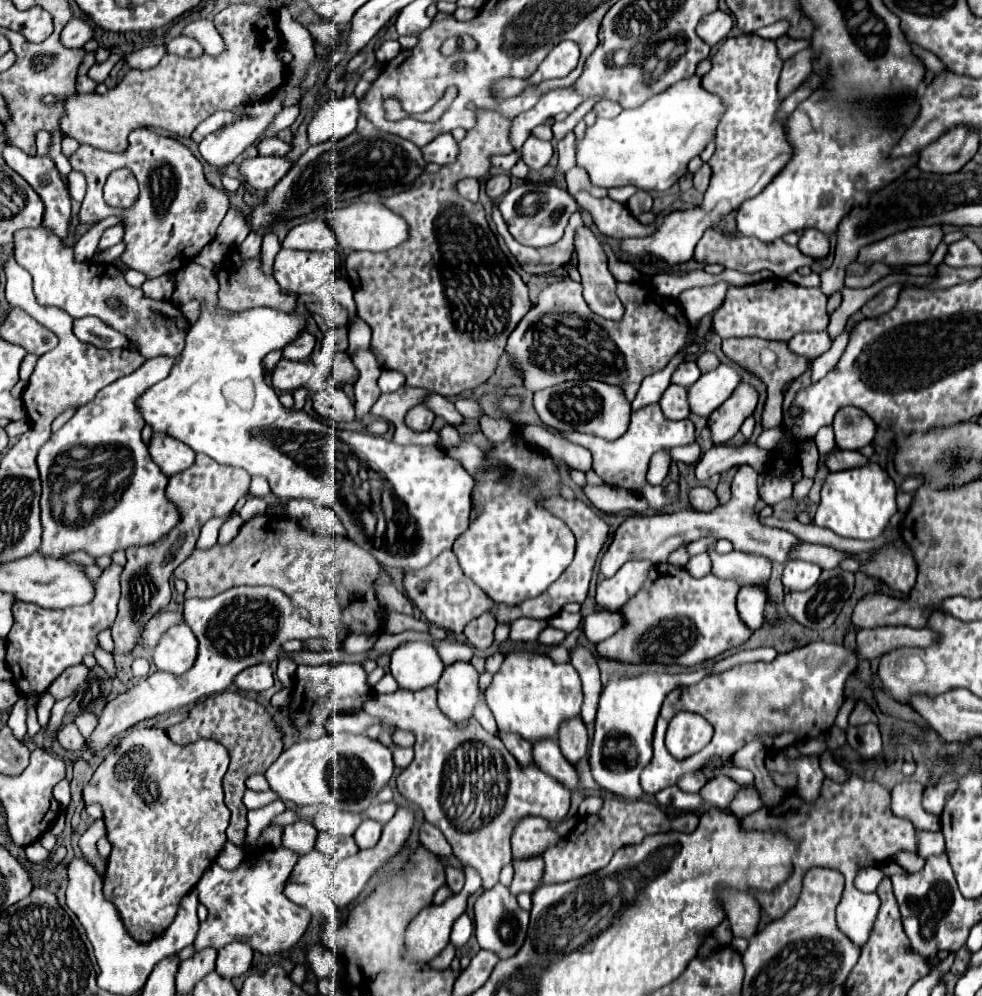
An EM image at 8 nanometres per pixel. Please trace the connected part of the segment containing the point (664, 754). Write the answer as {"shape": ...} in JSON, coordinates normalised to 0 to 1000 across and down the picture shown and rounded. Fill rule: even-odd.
{"shape":[[[901,629],[901,631],[889,631],[889,633],[875,633],[873,635],[873,653],[863,653],[860,649],[854,647],[844,647],[844,645],[826,645],[818,651],[810,651],[801,657],[791,657],[791,661],[787,665],[765,665],[765,667],[753,667],[746,669],[734,677],[726,677],[716,681],[712,687],[708,689],[691,689],[687,693],[683,693],[679,697],[673,710],[673,717],[669,721],[669,733],[667,733],[667,743],[665,743],[665,761],[663,765],[655,771],[653,775],[653,789],[659,797],[669,797],[671,793],[679,791],[679,789],[687,789],[689,783],[696,777],[702,775],[710,775],[716,773],[718,767],[722,763],[726,763],[726,759],[744,759],[748,757],[755,749],[773,743],[783,755],[789,753],[799,753],[801,749],[805,749],[808,745],[814,743],[824,743],[824,741],[832,741],[836,737],[840,737],[850,721],[852,715],[858,707],[858,697],[860,697],[860,685],[863,681],[873,673],[877,663],[889,663],[893,659],[899,659],[901,655],[907,655],[911,651],[918,649],[936,649],[936,651],[944,651],[952,645],[952,637],[946,631],[928,631],[928,629]],[[691,713],[700,713],[700,715],[710,715],[714,719],[718,719],[724,729],[728,731],[726,743],[720,747],[718,753],[706,757],[704,761],[698,763],[689,763],[681,757],[681,753],[677,751],[677,733],[679,727],[683,723],[683,719]]]}

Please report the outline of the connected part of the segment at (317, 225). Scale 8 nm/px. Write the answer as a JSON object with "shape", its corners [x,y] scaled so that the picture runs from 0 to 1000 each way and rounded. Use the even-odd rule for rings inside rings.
{"shape":[[[321,220],[319,223],[310,223],[296,229],[288,249],[300,249],[300,251],[323,251],[323,253],[331,253],[331,251],[341,251],[343,239],[339,237],[335,225],[331,225],[331,221]]]}

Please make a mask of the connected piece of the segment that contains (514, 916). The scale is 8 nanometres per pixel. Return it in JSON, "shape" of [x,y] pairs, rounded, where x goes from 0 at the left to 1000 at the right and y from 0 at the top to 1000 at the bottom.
{"shape":[[[504,888],[500,894],[494,894],[484,906],[484,938],[488,950],[500,954],[508,960],[508,964],[516,964],[529,956],[533,950],[535,938],[539,930],[539,916],[531,914],[524,900],[518,898],[518,892]]]}

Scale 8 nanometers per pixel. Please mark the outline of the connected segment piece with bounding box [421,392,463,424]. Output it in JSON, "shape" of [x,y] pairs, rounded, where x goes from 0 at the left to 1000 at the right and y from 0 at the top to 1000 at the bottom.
{"shape":[[[439,394],[437,398],[433,398],[433,402],[429,404],[433,410],[437,410],[439,414],[443,414],[443,418],[449,418],[455,422],[455,426],[467,426],[471,422],[471,418],[463,412],[463,408],[449,396]]]}

